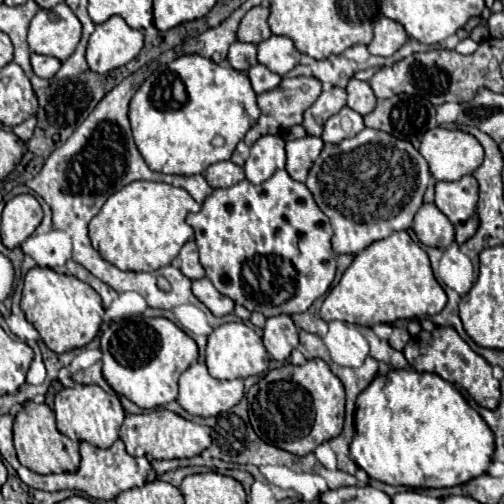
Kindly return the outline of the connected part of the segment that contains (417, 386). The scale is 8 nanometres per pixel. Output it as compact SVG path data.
M390 370L384 376L376 376L366 390L358 394L356 434L350 444L350 458L374 480L390 486L408 488L448 488L464 484L476 476L482 476L494 454L494 436L482 416L470 408L464 396L438 374L406 370Z

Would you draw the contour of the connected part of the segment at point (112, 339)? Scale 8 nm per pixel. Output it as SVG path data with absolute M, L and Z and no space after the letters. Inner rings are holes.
M132 316L112 322L100 336L102 374L116 394L126 396L140 408L158 408L178 396L180 374L198 358L196 342L166 318Z

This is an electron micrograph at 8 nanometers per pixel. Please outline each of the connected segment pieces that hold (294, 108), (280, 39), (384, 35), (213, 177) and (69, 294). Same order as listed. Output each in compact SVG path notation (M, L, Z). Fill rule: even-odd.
M284 78L274 90L264 92L258 96L258 106L260 106L260 120L252 130L244 136L244 144L252 146L260 136L264 134L278 134L284 136L292 126L302 124L302 114L308 106L314 104L314 100L320 96L322 84L316 78Z
M270 36L258 44L258 62L284 76L300 62L300 52L288 36Z
M378 18L378 22L374 24L374 38L368 44L368 50L376 56L392 56L402 44L406 44L406 40L408 36L398 22L390 18Z
M216 162L206 172L204 178L210 188L228 188L245 179L244 169L234 162Z
M34 266L24 278L22 290L22 310L28 322L38 330L42 342L56 354L62 354L72 348L86 346L97 336L104 316L104 308L100 304L98 292L84 284L82 280L66 274L58 274L50 268Z

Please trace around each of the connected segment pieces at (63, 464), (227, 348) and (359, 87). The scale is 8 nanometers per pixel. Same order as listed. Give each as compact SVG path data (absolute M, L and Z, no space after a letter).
M24 402L22 410L14 418L14 448L16 448L20 464L38 474L76 470L80 462L78 442L58 432L54 412L46 404Z
M242 322L222 324L208 336L206 366L208 372L218 380L234 380L234 378L248 378L248 376L262 374L268 370L268 362L270 356L262 344L262 338Z
M352 78L346 86L346 92L348 92L348 106L352 110L360 112L362 116L370 114L376 108L376 96L374 96L372 88L368 86L368 82Z

